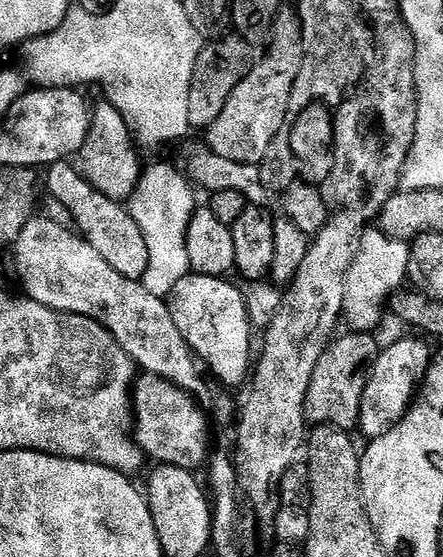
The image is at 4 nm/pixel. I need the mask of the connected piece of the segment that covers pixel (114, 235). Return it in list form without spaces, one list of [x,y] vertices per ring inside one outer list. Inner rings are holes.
[[[69,160],[54,162],[46,167],[46,185],[49,193],[72,215],[77,232],[88,241],[94,251],[109,263],[114,271],[131,281],[143,280],[149,252],[142,229],[134,222],[127,208],[113,197],[98,192],[70,165]]]

